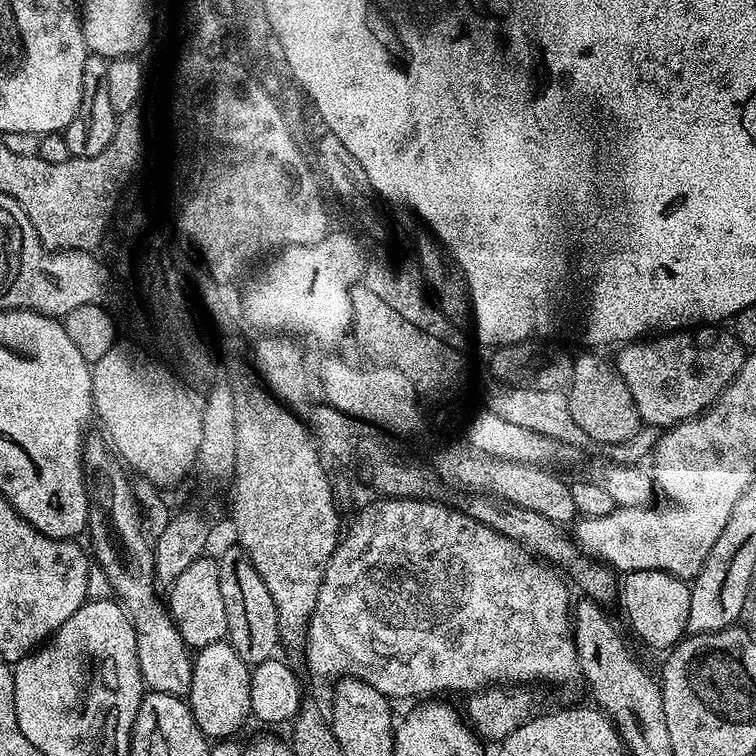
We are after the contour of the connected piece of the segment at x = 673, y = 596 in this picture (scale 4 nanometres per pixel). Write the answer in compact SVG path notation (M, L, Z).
M654 570L626 572L622 576L622 600L623 596L624 612L628 615L627 627L636 631L636 636L642 643L649 644L652 648L671 650L685 639L692 597L689 581Z

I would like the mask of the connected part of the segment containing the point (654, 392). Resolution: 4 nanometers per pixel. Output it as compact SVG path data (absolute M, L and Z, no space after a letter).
M716 326L677 330L652 338L660 340L633 342L617 351L620 353L614 356L615 366L626 386L630 386L630 394L645 425L657 424L660 430L667 430L684 420L693 420L716 403L744 365L746 355L744 345L731 331L720 330Z

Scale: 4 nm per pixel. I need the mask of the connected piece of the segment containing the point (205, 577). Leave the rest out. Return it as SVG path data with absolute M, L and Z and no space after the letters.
M205 554L191 563L167 589L166 607L176 623L178 634L182 636L189 649L199 650L214 642L225 639L228 634L226 602L218 586L218 563Z

